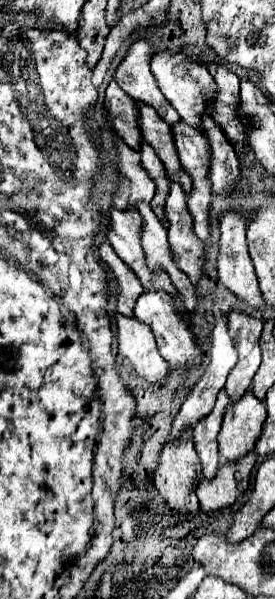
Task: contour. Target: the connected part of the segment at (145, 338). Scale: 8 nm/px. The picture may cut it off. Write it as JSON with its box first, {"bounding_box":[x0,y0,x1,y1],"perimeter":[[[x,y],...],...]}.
{"bounding_box":[117,314,169,382],"perimeter":[[[117,314],[117,344],[119,354],[131,360],[129,364],[147,382],[161,382],[167,376],[169,364],[161,358],[153,332],[145,322]]]}

